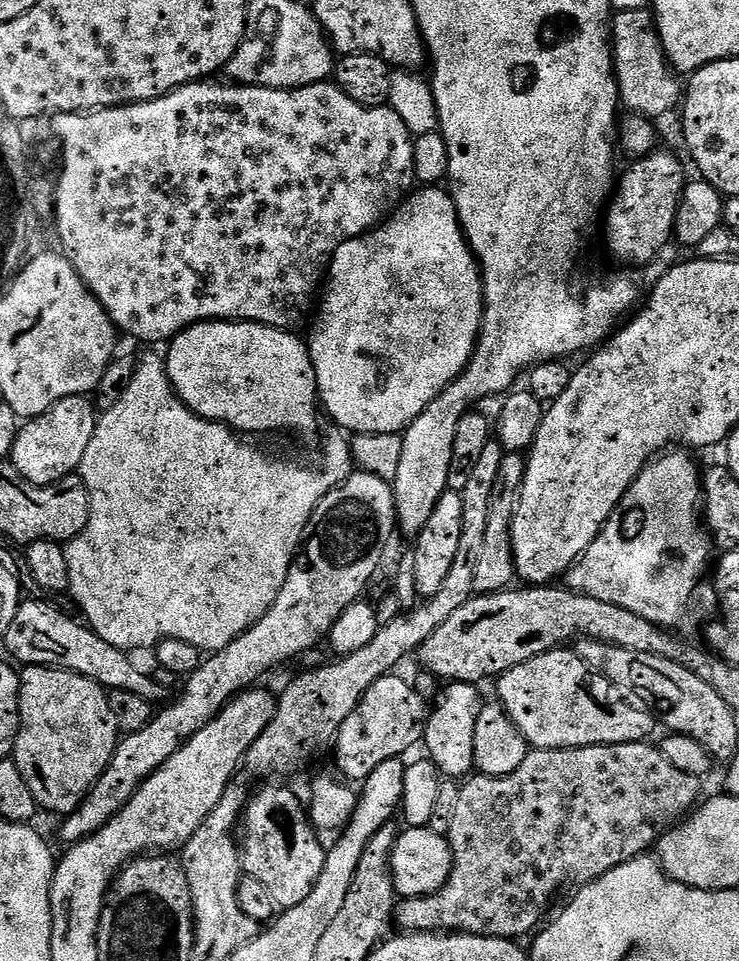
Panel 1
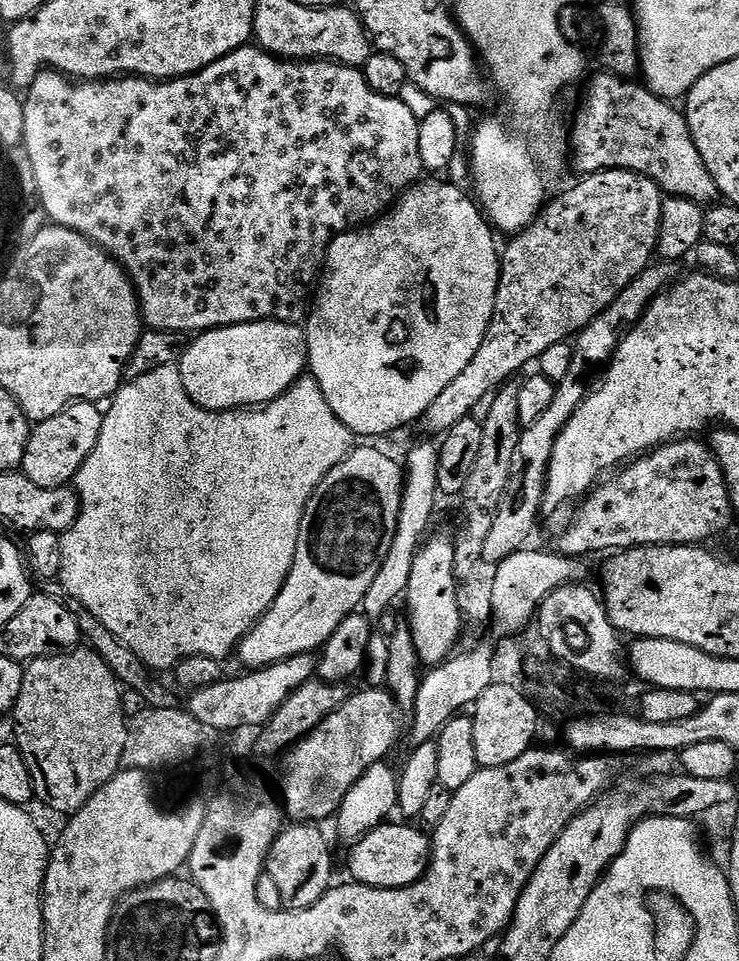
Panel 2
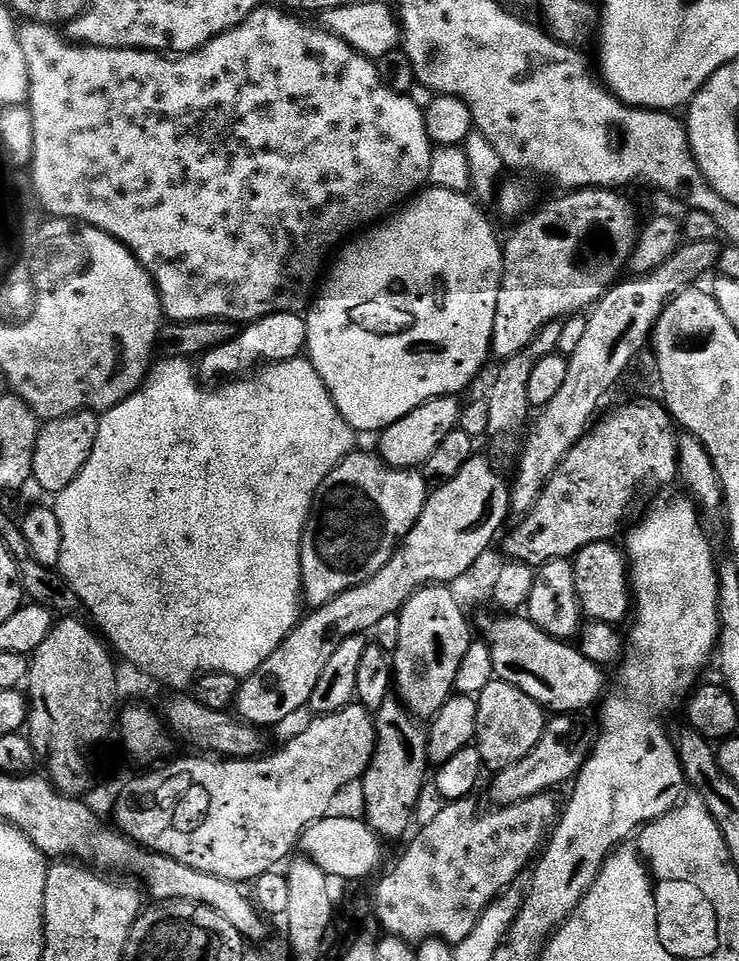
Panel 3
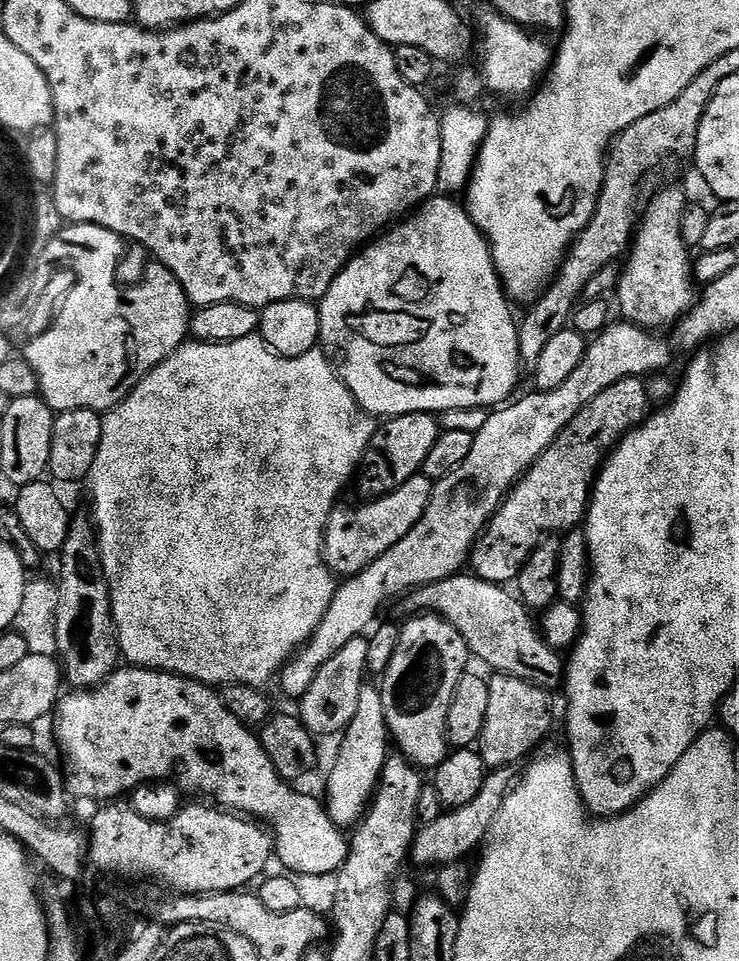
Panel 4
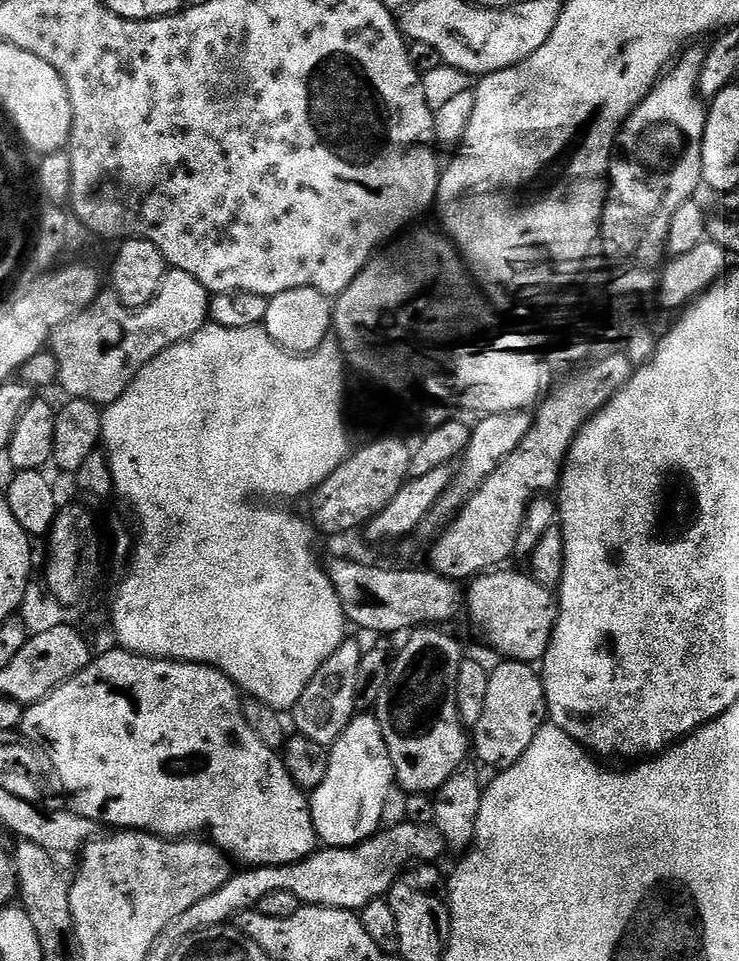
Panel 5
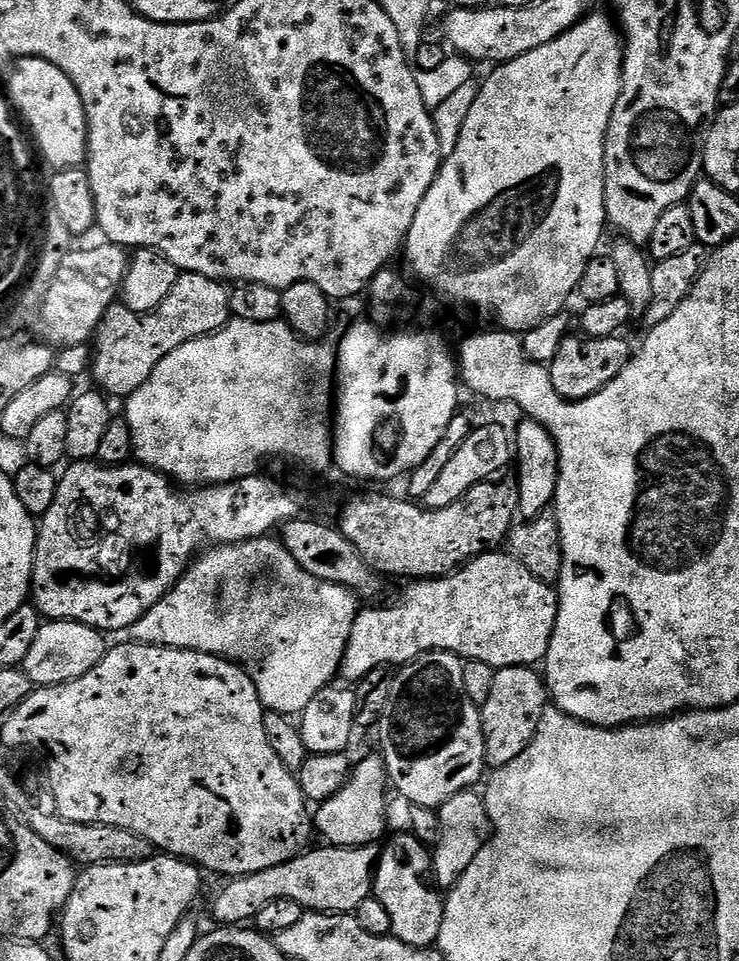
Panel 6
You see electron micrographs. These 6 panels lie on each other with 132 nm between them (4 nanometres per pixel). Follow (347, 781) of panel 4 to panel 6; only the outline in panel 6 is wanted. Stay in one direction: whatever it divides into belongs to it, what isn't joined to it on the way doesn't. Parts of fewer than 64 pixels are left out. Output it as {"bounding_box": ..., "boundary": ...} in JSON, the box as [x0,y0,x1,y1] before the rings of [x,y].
{"bounding_box":[314,755,388,845],"boundary":[[[381,755],[368,756],[360,761],[358,766],[353,767],[347,783],[343,785],[330,799],[323,801],[317,808],[317,814],[314,814],[314,826],[317,833],[320,833],[327,839],[329,845],[358,845],[369,844],[379,841],[386,826],[386,798],[384,796],[388,791],[387,772]]]}

